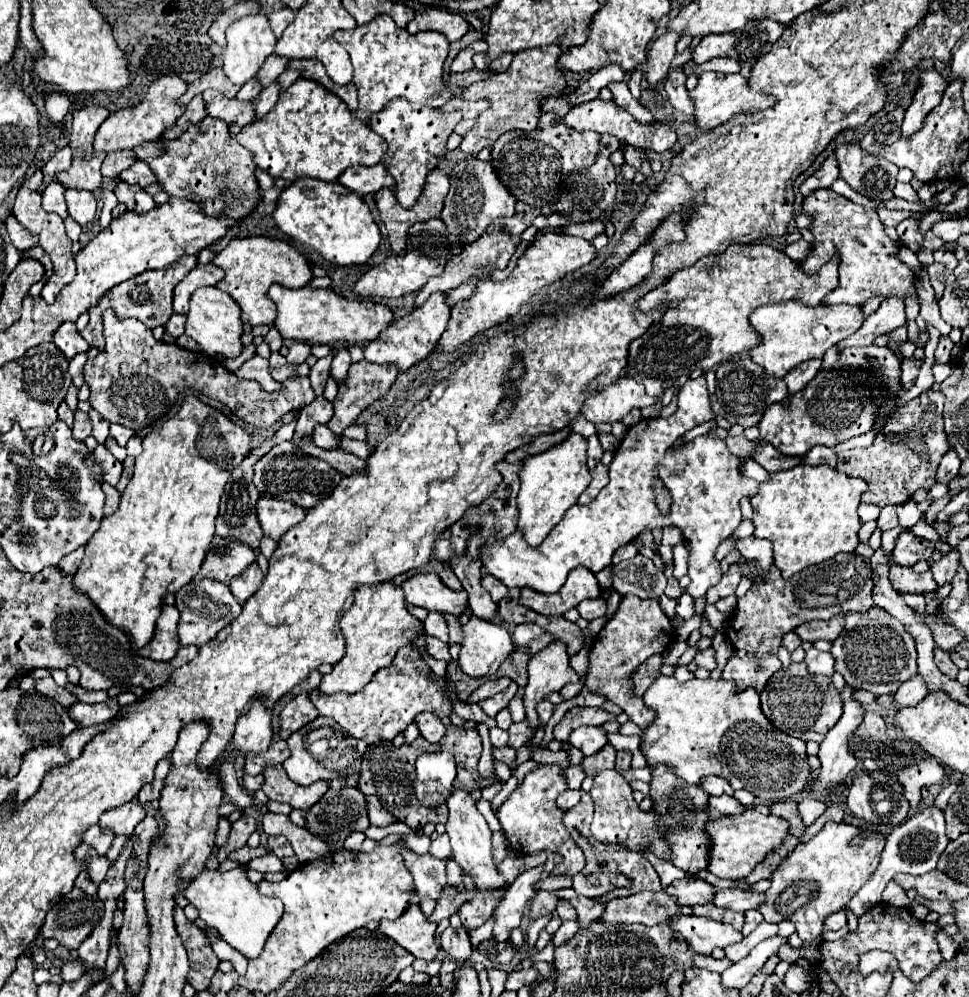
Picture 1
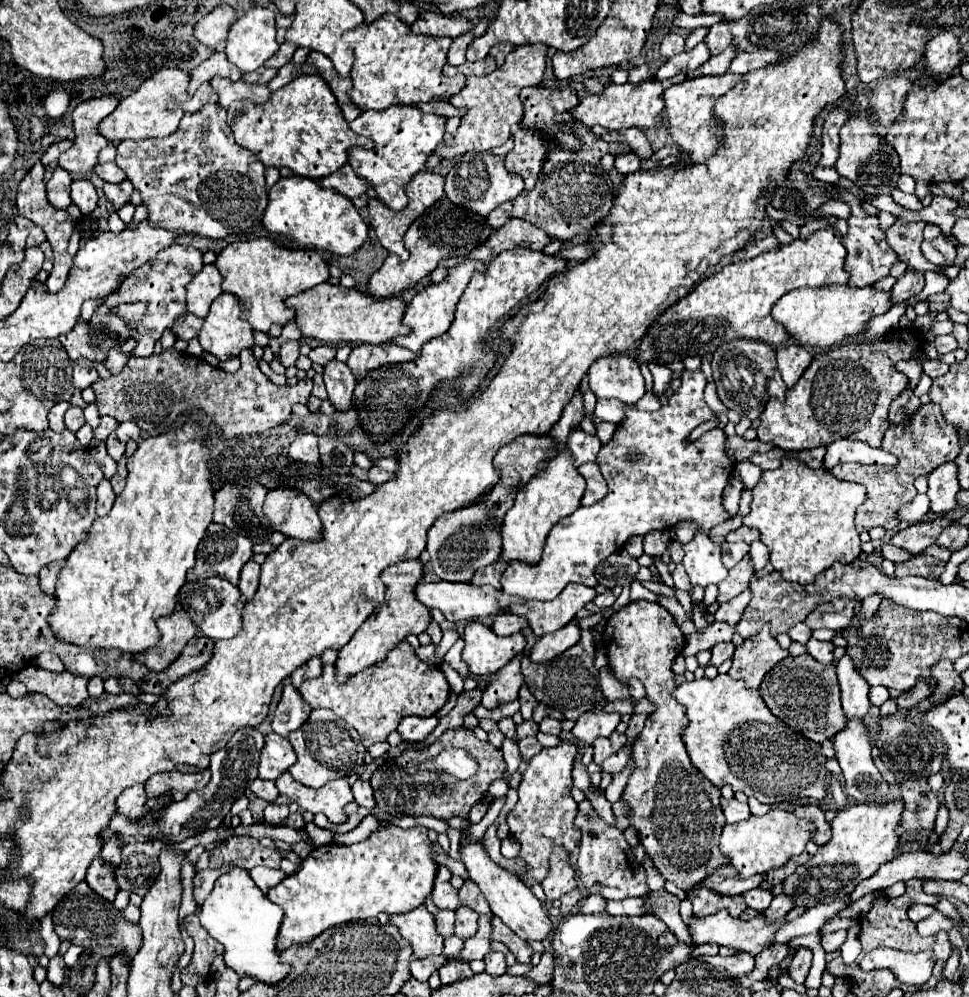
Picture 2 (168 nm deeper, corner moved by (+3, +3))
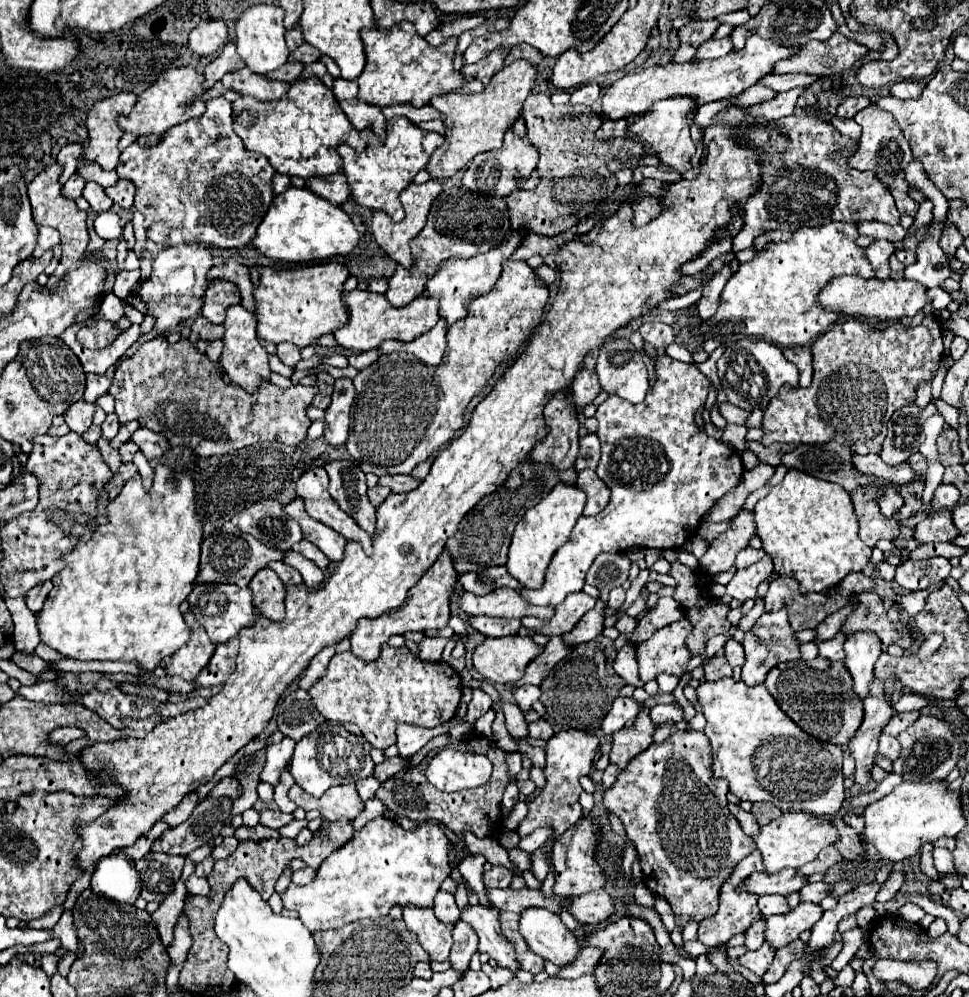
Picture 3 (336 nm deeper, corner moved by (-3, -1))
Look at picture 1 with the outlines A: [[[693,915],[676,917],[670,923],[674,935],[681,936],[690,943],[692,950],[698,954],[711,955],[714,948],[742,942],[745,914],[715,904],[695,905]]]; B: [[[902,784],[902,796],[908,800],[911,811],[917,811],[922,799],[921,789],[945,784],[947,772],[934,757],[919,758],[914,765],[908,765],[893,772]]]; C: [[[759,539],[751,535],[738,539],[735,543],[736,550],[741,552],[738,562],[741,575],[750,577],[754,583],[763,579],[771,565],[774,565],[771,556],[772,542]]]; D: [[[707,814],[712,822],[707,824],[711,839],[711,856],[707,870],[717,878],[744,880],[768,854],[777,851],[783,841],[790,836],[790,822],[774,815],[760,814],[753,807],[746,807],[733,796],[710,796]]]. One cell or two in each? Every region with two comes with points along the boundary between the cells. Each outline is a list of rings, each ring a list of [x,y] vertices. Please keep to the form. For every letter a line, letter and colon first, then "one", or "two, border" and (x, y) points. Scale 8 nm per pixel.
A: two, border (693, 915), (703, 915), (718, 921), (728, 922), (741, 931)
B: one
C: one
D: two, border (746, 807), (742, 813), (720, 817), (712, 821)

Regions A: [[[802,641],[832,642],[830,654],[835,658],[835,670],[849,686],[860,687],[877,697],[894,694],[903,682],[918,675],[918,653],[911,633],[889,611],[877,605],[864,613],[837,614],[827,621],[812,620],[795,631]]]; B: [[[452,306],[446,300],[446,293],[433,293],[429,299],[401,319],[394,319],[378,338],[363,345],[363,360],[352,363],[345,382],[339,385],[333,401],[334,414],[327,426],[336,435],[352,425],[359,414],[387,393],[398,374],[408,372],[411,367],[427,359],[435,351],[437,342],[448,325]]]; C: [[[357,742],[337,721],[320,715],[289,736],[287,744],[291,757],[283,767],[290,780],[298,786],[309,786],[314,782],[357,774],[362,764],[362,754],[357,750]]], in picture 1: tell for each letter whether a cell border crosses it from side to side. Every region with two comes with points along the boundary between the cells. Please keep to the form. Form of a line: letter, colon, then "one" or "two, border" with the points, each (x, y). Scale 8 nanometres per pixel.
A: two, border (846, 615), (844, 626), (833, 642)
B: two, border (364, 356), (367, 360), (377, 363), (393, 364), (398, 368), (399, 373)
C: one

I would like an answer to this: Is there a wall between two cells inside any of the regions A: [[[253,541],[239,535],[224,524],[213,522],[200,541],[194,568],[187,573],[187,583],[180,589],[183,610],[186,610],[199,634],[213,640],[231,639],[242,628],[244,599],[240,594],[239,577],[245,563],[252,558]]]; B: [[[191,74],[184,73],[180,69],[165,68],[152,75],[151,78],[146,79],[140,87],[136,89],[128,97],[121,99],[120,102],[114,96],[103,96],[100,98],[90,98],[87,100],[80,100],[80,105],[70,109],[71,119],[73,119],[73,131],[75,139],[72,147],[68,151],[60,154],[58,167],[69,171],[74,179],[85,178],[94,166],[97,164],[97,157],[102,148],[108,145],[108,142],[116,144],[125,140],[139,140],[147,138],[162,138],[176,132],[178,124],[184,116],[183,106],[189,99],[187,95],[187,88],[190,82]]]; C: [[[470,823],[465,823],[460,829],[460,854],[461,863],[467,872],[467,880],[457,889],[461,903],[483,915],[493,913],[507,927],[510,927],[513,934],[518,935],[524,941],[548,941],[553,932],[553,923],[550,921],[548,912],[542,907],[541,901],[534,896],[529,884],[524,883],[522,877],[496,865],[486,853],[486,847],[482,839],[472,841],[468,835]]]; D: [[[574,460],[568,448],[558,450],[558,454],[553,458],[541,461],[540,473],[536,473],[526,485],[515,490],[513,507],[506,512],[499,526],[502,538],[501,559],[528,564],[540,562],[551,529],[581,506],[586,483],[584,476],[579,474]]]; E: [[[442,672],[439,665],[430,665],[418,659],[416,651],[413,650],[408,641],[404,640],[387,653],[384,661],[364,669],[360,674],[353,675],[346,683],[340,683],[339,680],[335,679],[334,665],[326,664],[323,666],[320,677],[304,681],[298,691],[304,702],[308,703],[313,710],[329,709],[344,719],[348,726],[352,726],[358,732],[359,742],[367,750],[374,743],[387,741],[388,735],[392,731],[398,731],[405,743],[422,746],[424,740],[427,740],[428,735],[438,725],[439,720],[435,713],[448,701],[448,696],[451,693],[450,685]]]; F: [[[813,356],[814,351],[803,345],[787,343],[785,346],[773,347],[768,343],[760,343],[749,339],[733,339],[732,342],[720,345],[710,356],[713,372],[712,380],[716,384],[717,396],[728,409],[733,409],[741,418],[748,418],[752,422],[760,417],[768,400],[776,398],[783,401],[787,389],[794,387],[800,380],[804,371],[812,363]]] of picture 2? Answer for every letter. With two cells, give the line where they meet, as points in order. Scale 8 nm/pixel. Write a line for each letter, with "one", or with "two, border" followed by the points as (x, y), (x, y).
A: two, border (187, 581), (216, 575), (226, 578), (236, 585)
B: two, border (119, 102), (96, 127), (108, 141)
C: two, border (467, 880), (469, 879), (479, 889), (491, 911)
D: one
E: two, border (434, 715), (420, 716), (408, 714), (397, 724), (397, 730)
F: two, border (776, 347), (777, 371), (787, 388)

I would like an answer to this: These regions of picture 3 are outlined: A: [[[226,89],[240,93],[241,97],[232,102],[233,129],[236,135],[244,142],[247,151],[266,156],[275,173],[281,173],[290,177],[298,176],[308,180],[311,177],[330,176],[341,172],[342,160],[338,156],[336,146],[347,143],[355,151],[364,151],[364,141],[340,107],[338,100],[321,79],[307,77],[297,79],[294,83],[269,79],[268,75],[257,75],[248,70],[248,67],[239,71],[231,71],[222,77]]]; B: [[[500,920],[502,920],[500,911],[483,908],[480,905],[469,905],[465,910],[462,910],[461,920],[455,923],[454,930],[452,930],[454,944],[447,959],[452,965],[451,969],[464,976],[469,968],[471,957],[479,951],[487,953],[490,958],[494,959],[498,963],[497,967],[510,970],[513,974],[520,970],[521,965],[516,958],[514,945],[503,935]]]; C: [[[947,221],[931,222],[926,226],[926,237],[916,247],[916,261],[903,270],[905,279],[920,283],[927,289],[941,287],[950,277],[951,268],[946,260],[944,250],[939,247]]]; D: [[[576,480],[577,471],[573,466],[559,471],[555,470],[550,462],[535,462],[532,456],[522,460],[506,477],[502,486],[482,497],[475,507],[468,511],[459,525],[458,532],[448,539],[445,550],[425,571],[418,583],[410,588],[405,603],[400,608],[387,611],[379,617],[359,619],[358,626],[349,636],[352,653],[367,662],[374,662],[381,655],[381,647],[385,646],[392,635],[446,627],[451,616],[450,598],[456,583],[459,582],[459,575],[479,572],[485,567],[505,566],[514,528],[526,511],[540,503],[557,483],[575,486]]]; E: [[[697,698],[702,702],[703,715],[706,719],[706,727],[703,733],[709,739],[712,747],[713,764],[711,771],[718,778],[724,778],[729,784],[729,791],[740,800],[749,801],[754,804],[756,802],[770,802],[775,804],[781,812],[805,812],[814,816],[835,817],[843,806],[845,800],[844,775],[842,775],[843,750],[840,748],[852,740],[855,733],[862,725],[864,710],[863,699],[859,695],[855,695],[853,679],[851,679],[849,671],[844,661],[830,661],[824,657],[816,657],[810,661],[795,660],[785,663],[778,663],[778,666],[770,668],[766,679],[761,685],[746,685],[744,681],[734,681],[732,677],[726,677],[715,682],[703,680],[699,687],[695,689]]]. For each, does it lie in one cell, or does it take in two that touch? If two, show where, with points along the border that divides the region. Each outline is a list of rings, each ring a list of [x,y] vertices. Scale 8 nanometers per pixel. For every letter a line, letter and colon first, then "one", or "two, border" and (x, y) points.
A: two, border (291, 84), (283, 94), (274, 99), (262, 100), (247, 94), (241, 96)
B: two, border (460, 920), (464, 920), (475, 932), (479, 950)
C: one
D: two, border (445, 550), (449, 552), (453, 566), (459, 574)
E: two, border (763, 684), (775, 702), (802, 729), (823, 742), (840, 746)

